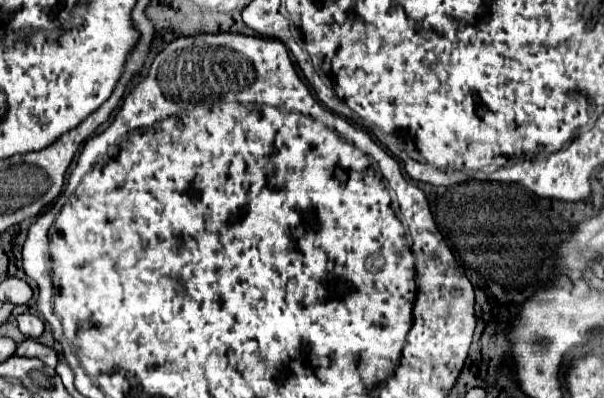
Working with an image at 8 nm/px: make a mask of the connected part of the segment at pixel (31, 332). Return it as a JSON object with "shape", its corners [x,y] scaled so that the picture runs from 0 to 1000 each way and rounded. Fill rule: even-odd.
{"shape":[[[31,789],[28,814],[31,814],[31,829],[45,849],[65,849],[71,839],[71,809],[68,809],[68,799],[61,799],[55,789]]]}

